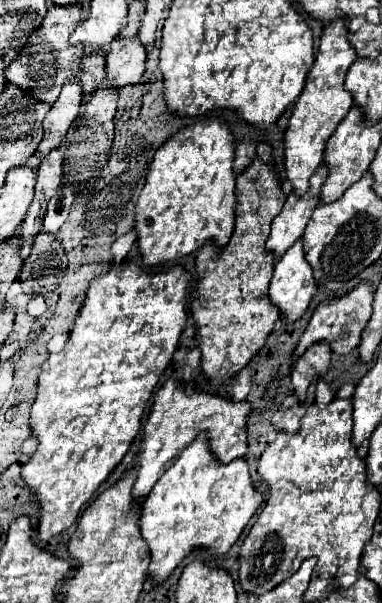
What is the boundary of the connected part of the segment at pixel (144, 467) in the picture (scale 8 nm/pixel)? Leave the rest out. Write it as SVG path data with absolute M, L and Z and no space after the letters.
M169 378L157 392L147 424L143 426L143 444L135 458L137 478L133 486L133 500L141 504L141 500L149 496L155 482L177 460L181 450L185 450L191 444L191 440L195 440L201 432L207 432L209 450L221 464L229 464L235 458L243 458L247 452L247 432L245 432L247 416L249 416L249 402L231 402L229 398L205 392L195 392L189 396L173 378Z

